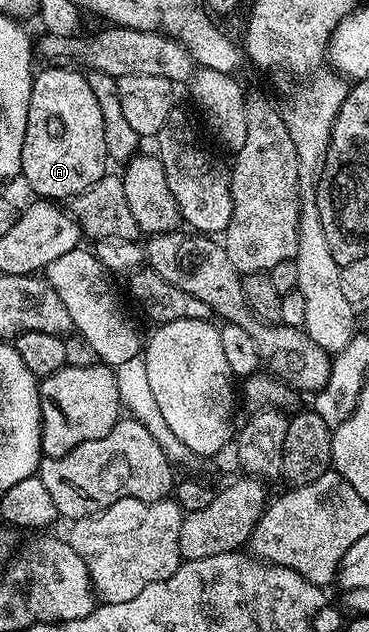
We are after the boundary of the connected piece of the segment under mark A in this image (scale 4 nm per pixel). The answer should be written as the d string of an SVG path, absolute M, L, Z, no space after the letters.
M44 67L33 76L20 172L37 198L71 199L98 183L109 168L108 141L98 95L83 72L72 67Z

